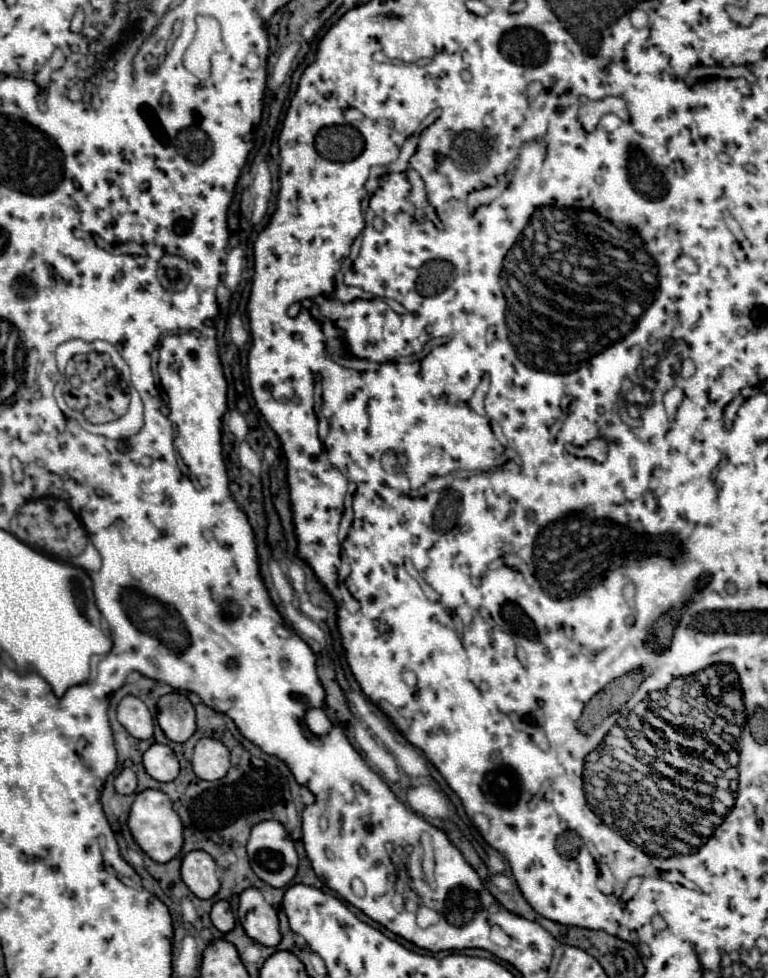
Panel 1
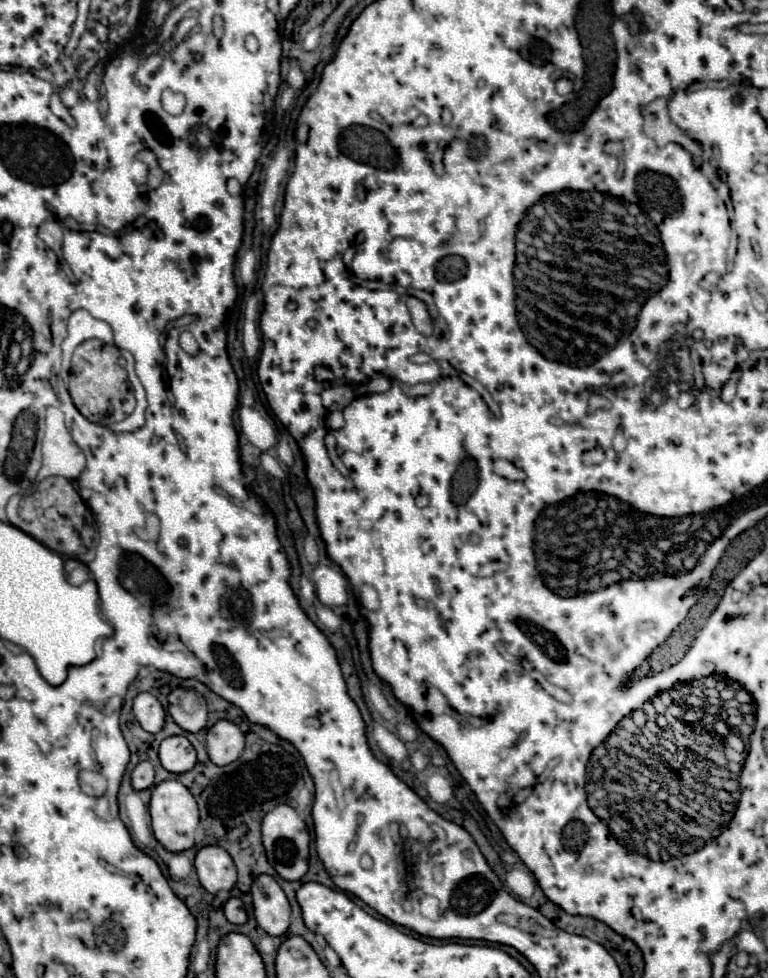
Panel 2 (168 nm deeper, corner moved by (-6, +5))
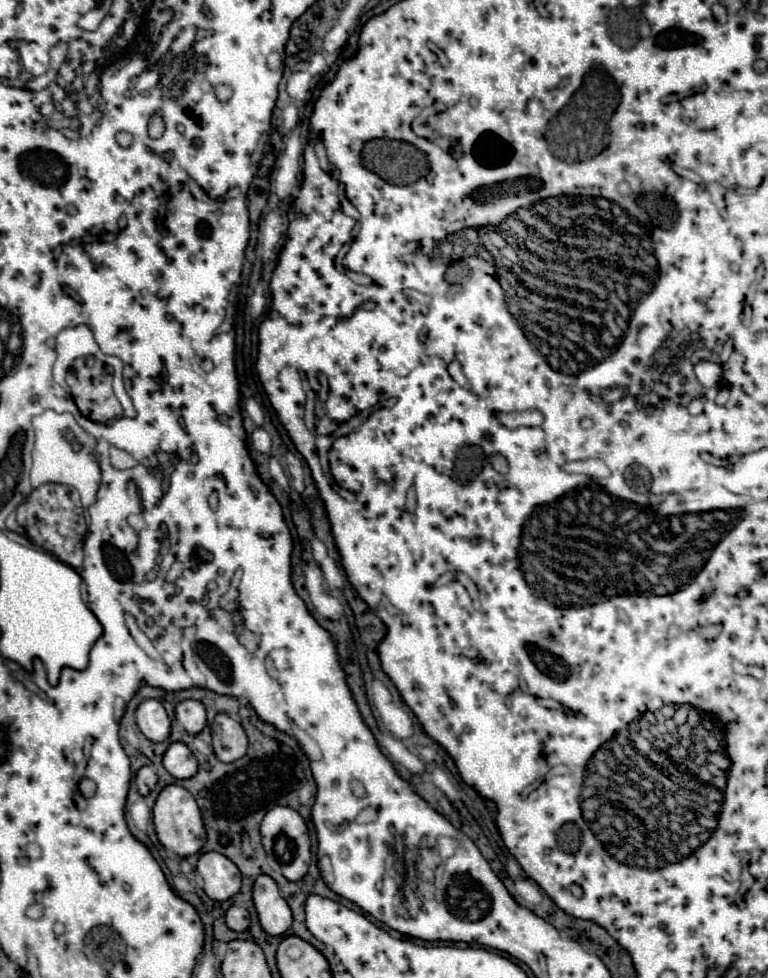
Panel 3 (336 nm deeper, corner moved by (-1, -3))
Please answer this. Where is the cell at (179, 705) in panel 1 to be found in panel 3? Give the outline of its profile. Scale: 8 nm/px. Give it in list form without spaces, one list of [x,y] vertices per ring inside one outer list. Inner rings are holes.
[[[183,700],[175,708],[175,714],[177,714],[177,722],[183,724],[189,734],[199,734],[207,724],[205,706],[199,700]]]

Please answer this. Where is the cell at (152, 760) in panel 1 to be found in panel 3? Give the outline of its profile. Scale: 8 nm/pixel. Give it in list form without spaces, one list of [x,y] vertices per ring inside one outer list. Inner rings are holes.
[[[173,742],[167,748],[163,756],[163,766],[175,778],[193,778],[197,774],[197,758],[183,742]]]

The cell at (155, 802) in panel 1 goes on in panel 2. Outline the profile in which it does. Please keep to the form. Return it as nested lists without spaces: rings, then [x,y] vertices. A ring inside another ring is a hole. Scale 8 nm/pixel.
[[[164,780],[152,788],[152,798],[148,806],[150,818],[152,818],[152,832],[156,840],[168,850],[168,852],[182,852],[194,846],[194,832],[198,828],[198,810],[196,800],[188,792],[188,788],[176,780]]]

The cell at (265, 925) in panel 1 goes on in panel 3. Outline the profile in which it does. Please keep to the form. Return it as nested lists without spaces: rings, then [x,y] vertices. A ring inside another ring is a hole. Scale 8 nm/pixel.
[[[261,874],[255,880],[253,902],[259,914],[259,922],[267,934],[279,936],[291,928],[293,922],[291,908],[285,902],[285,898],[279,894],[279,886],[271,876]]]

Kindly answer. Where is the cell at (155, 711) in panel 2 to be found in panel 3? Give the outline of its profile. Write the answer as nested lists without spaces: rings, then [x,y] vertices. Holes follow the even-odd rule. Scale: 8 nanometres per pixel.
[[[145,700],[139,704],[137,726],[151,742],[163,742],[171,732],[171,720],[159,700]]]

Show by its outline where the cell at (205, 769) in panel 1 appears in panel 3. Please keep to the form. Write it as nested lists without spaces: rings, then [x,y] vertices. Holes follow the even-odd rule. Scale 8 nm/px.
[[[219,712],[213,722],[213,750],[221,762],[235,762],[247,752],[247,734],[235,718]]]

